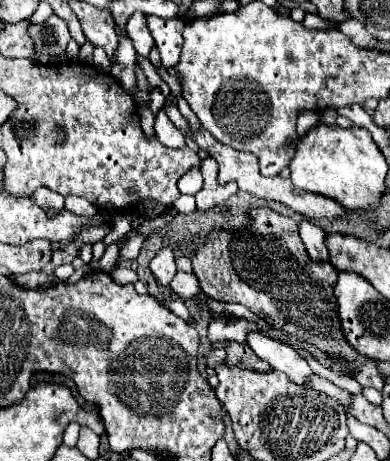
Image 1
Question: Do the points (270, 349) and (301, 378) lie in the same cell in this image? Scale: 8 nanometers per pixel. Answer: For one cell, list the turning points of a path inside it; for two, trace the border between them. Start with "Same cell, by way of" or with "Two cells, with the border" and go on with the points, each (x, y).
Same cell, by way of (289, 362)

